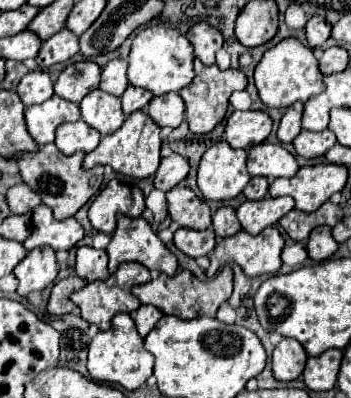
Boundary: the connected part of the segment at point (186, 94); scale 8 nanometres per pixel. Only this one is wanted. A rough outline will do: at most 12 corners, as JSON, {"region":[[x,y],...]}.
{"region":[[194,59],[195,78],[179,94],[189,130],[211,132],[229,96],[247,86],[241,70]]}

